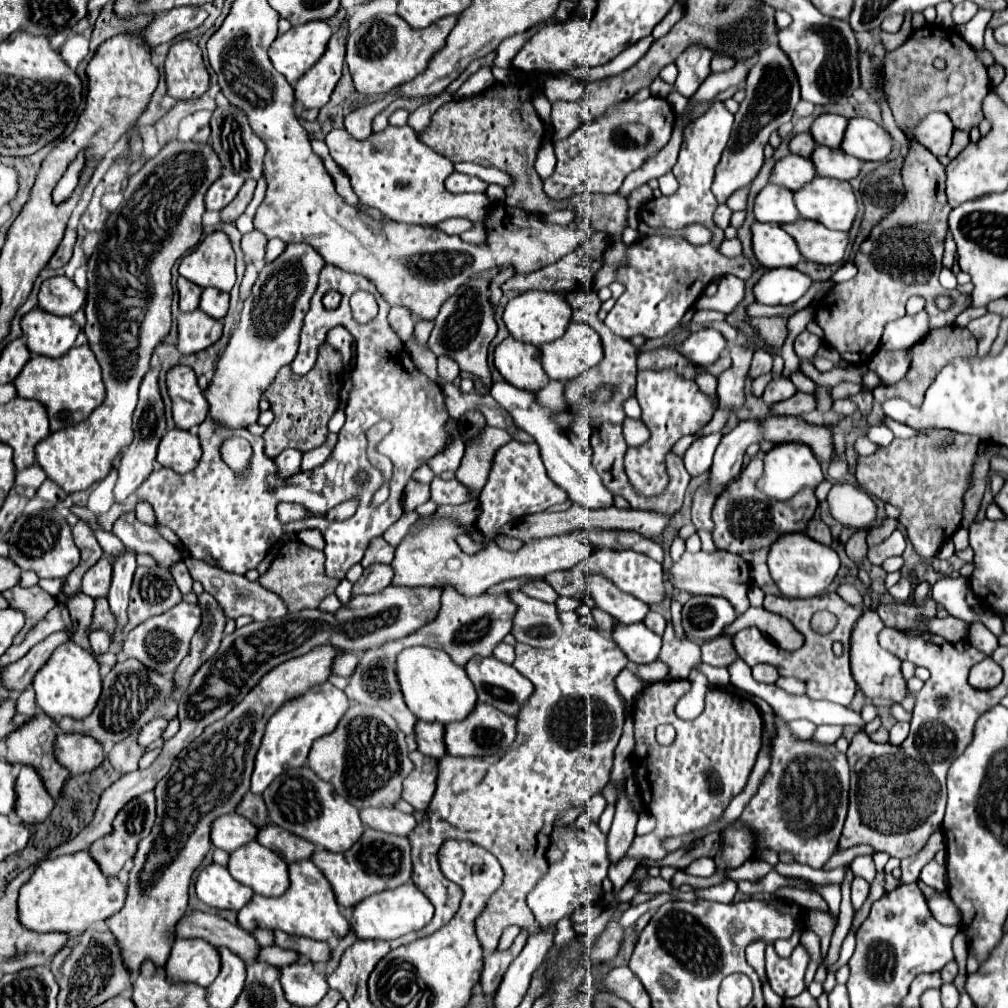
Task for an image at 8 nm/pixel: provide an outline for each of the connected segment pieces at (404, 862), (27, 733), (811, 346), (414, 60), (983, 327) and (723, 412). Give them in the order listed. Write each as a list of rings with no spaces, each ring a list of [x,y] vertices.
[[[367,828],[363,836],[347,850],[347,852],[327,852],[327,850],[315,850],[311,856],[311,862],[323,872],[323,876],[331,882],[335,898],[341,906],[353,908],[359,904],[359,900],[397,888],[401,884],[407,884],[411,880],[411,846],[405,836],[395,836],[379,830]]]
[[[41,714],[41,716],[33,718],[31,724],[23,724],[23,728],[19,728],[19,732],[11,732],[11,736],[7,738],[7,756],[5,758],[9,764],[23,764],[23,766],[35,768],[37,774],[41,776],[43,786],[47,788],[49,796],[53,800],[59,800],[63,796],[63,786],[65,786],[69,772],[53,756],[53,738],[55,738],[55,732],[51,728],[51,718]]]
[[[803,330],[803,332],[795,338],[795,342],[793,342],[795,354],[797,354],[799,358],[813,358],[813,354],[817,352],[819,346],[821,346],[821,340],[819,340],[815,334],[807,332],[807,330]]]
[[[377,14],[371,20],[363,22],[347,38],[347,56],[345,62],[353,76],[355,90],[361,94],[387,94],[399,84],[405,84],[419,76],[435,50],[443,48],[443,40],[453,30],[459,16],[447,16],[431,28],[415,30],[397,14]]]
[[[985,314],[981,318],[975,318],[967,324],[967,330],[977,338],[977,344],[979,344],[979,358],[985,358],[985,352],[989,352],[993,340],[997,338],[997,332],[999,332],[999,322],[1001,322],[1001,316],[997,314]]]
[[[718,407],[715,410],[713,418],[701,430],[696,432],[697,436],[706,436],[713,432],[721,431],[728,420],[728,410],[723,407]]]

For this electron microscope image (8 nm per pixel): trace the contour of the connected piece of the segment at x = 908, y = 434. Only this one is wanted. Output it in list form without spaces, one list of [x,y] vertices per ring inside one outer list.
[[[887,416],[883,418],[883,424],[885,424],[885,426],[889,426],[897,438],[913,438],[913,436],[917,436],[917,434],[919,434],[915,428],[911,428],[911,426],[903,426],[903,424],[899,424],[899,422],[895,422],[895,420],[891,420],[891,418],[887,418]]]

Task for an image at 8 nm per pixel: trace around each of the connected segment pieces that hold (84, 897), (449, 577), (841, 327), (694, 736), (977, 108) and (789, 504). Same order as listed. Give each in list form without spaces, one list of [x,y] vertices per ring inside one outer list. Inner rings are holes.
[[[75,852],[41,860],[31,878],[19,890],[19,922],[33,932],[63,932],[67,936],[83,934],[95,922],[107,920],[125,904],[127,886],[119,878],[107,880],[89,852]]]
[[[427,518],[427,522],[415,532],[407,534],[401,544],[397,546],[395,558],[391,562],[395,570],[393,584],[403,586],[455,586],[465,596],[479,596],[487,592],[491,586],[519,576],[535,576],[543,578],[549,572],[557,570],[569,570],[581,560],[585,560],[593,546],[589,542],[589,536],[585,530],[567,532],[561,536],[549,536],[537,542],[527,542],[519,552],[503,552],[497,548],[497,544],[489,544],[481,554],[469,556],[461,552],[457,544],[459,534],[471,534],[473,526],[461,526],[453,518]]]
[[[907,136],[907,146],[905,146],[905,158],[901,166],[901,176],[903,176],[903,202],[895,206],[883,220],[879,220],[869,238],[861,242],[859,252],[855,254],[855,266],[857,266],[857,276],[849,282],[833,284],[833,288],[825,294],[825,298],[817,306],[815,322],[821,326],[825,332],[825,344],[833,346],[843,360],[849,364],[865,364],[879,348],[879,340],[883,336],[885,324],[891,320],[897,320],[905,316],[905,302],[909,296],[923,296],[927,300],[927,314],[931,320],[931,330],[943,328],[947,324],[953,324],[955,316],[963,312],[969,304],[969,296],[959,294],[955,290],[945,290],[939,284],[939,272],[941,272],[941,258],[943,258],[943,242],[947,236],[947,216],[951,212],[951,206],[945,196],[945,168],[919,168],[919,144],[911,136]],[[937,296],[949,296],[953,300],[953,306],[949,310],[939,310],[935,306]]]
[[[663,680],[653,682],[639,694],[633,710],[633,732],[635,750],[631,756],[631,766],[635,770],[635,782],[645,802],[647,812],[657,820],[651,834],[635,838],[629,847],[625,862],[611,864],[608,878],[615,890],[621,890],[633,876],[637,862],[641,858],[661,860],[665,850],[661,842],[671,836],[683,836],[701,830],[717,822],[743,786],[753,770],[761,748],[763,720],[757,706],[725,688],[711,688],[707,692],[705,710],[695,720],[681,720],[675,714],[677,700],[689,690],[687,680]],[[669,722],[677,730],[677,738],[671,746],[661,746],[655,742],[655,728]]]
[[[929,24],[929,26],[923,26],[923,28],[915,30],[911,34],[911,38],[901,48],[897,48],[895,52],[885,54],[885,74],[887,74],[887,78],[885,78],[887,100],[891,104],[897,128],[903,130],[905,136],[907,136],[907,128],[913,128],[915,124],[919,124],[919,114],[927,114],[927,112],[933,112],[933,110],[945,112],[951,118],[951,122],[953,122],[955,128],[967,130],[967,132],[971,130],[973,124],[981,124],[981,120],[983,120],[981,102],[987,96],[987,92],[991,90],[987,68],[977,58],[975,50],[955,30],[951,30],[951,28],[941,28],[941,26]],[[937,58],[945,60],[945,70],[937,70],[933,66],[933,62]]]
[[[751,460],[741,474],[727,484],[727,488],[715,500],[711,520],[713,520],[713,542],[717,550],[731,554],[743,554],[757,548],[771,546],[773,540],[783,532],[803,532],[807,522],[813,518],[817,508],[817,498],[811,488],[797,492],[791,500],[775,500],[757,490],[757,478],[763,476],[763,460]]]

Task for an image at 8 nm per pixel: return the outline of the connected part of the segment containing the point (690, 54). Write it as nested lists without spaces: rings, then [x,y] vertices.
[[[691,44],[687,48],[687,52],[683,52],[677,58],[679,76],[677,76],[675,88],[685,98],[691,98],[695,94],[695,90],[699,88],[699,84],[711,74],[711,70],[709,70],[711,58],[713,58],[713,52],[701,44]]]

